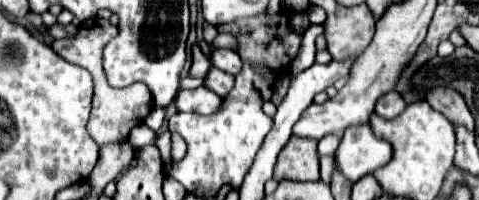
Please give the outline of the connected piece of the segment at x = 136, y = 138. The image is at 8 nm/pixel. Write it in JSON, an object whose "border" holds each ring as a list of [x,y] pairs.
{"border":[[[142,123],[142,125],[138,125],[138,127],[132,129],[132,133],[130,133],[130,143],[132,143],[134,147],[138,147],[138,149],[144,147],[144,145],[154,145],[154,143],[156,143],[156,133]]]}

